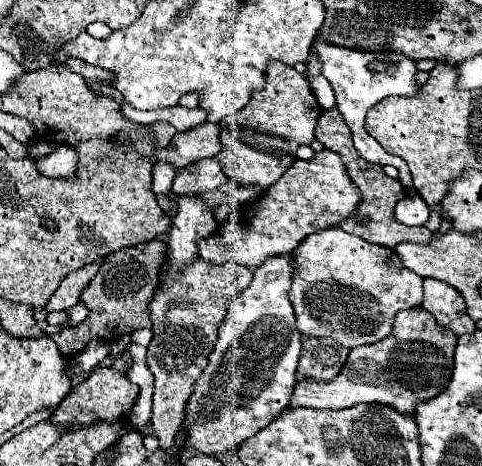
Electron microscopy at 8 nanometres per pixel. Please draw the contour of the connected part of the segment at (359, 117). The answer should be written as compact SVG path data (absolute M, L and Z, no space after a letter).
M319 38L313 44L313 48L321 56L323 74L335 90L337 108L343 114L343 120L347 122L347 126L353 132L353 142L355 142L359 156L365 158L367 162L373 162L373 164L395 166L399 170L399 182L407 188L407 192L415 192L407 164L399 156L385 152L377 144L377 140L373 136L369 136L369 132L365 130L365 116L367 116L369 108L379 104L383 98L389 98L393 94L413 96L421 90L421 84L417 82L417 74L419 74L417 62L409 60L409 56L405 56L405 54L395 54L395 52L361 52L361 50L337 48L337 46L331 46L331 44L323 44Z

